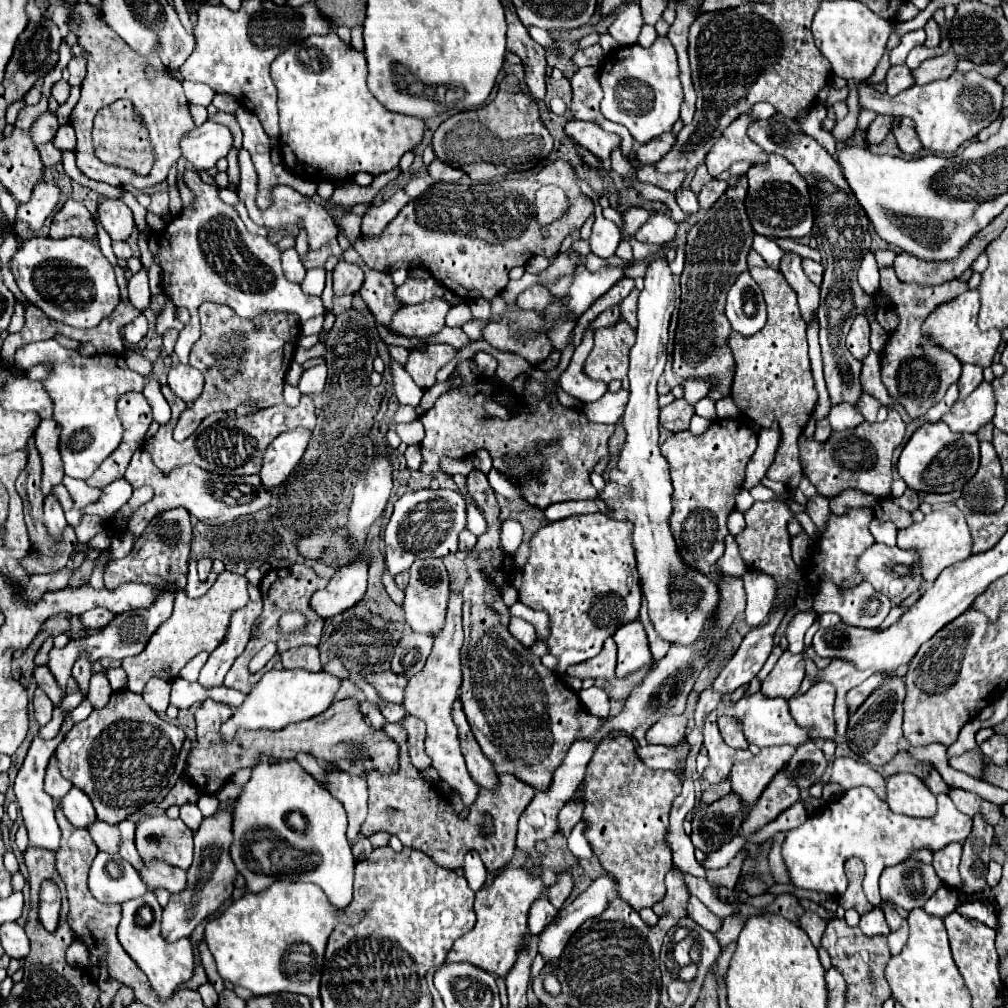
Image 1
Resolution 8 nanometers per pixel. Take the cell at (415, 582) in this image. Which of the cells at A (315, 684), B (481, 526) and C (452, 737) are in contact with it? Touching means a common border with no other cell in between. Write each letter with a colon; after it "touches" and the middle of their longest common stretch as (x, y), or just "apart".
A: apart
B: apart
C: touches (445, 615)

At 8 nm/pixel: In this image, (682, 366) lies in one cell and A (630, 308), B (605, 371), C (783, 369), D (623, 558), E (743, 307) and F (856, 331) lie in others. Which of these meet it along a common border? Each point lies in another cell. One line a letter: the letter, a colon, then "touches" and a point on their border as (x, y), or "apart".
A: apart
B: apart
C: touches (733, 361)
D: apart
E: touches (726, 297)
F: apart

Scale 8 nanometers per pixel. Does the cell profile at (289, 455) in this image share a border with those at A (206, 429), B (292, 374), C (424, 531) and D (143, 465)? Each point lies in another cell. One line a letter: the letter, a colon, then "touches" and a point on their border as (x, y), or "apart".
A: touches (275, 438)
B: apart
C: apart
D: touches (261, 483)

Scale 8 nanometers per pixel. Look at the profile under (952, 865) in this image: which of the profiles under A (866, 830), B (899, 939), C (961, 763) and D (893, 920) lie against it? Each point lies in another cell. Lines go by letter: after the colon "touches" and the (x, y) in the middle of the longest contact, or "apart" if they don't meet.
A: touches (948, 844)
B: apart
C: apart
D: apart

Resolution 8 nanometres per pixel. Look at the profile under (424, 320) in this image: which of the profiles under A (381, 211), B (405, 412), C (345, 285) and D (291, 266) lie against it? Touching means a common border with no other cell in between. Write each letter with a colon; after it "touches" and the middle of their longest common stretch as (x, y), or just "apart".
A: apart
B: apart
C: apart
D: apart

